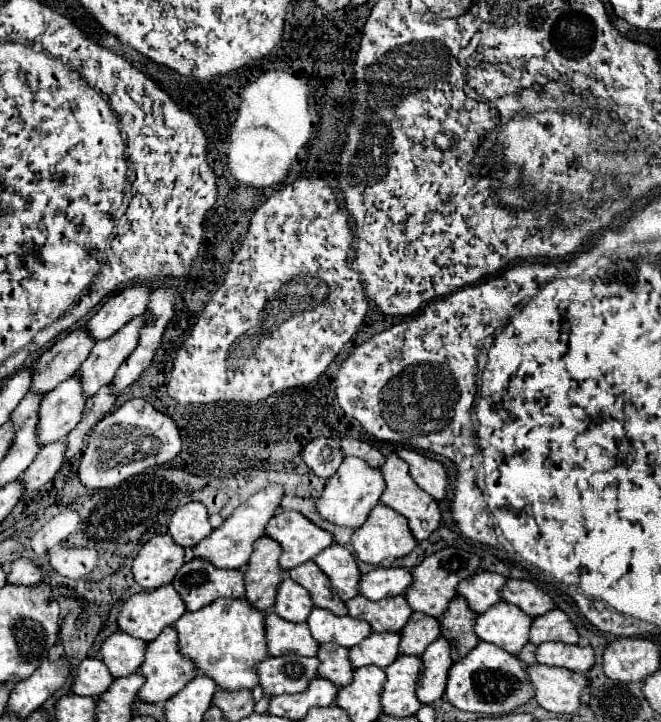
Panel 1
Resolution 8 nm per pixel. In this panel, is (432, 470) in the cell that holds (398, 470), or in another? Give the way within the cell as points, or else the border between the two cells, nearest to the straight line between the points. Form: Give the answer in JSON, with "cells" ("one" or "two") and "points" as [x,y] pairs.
{"cells":"two","points":[[392,452],[408,464],[408,471],[412,479],[416,481],[416,485],[432,495],[440,503]]}

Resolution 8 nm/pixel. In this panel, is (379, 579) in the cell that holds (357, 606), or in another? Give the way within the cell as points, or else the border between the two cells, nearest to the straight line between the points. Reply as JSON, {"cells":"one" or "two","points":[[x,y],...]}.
{"cells":"two","points":[[358,595],[361,595],[362,597],[369,599],[370,601],[380,601],[380,599],[389,599],[392,597],[397,597],[398,595],[404,596]]}

